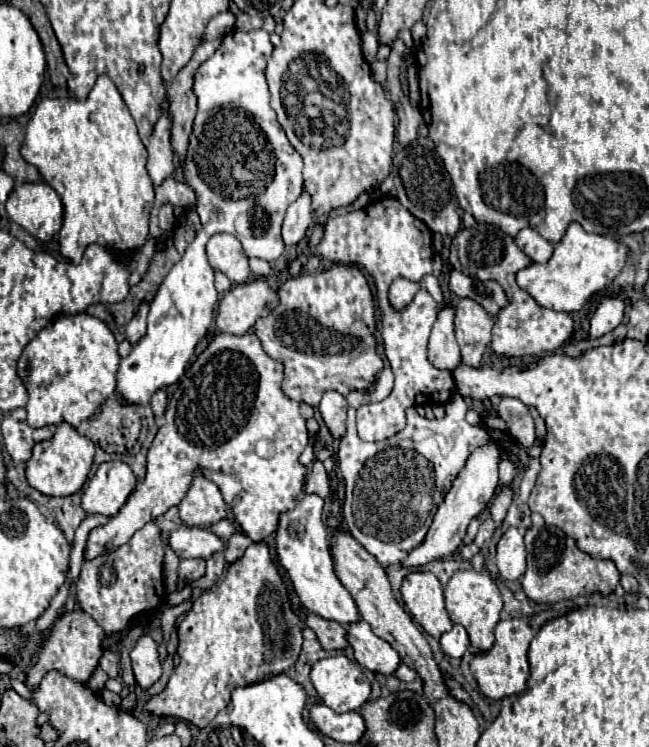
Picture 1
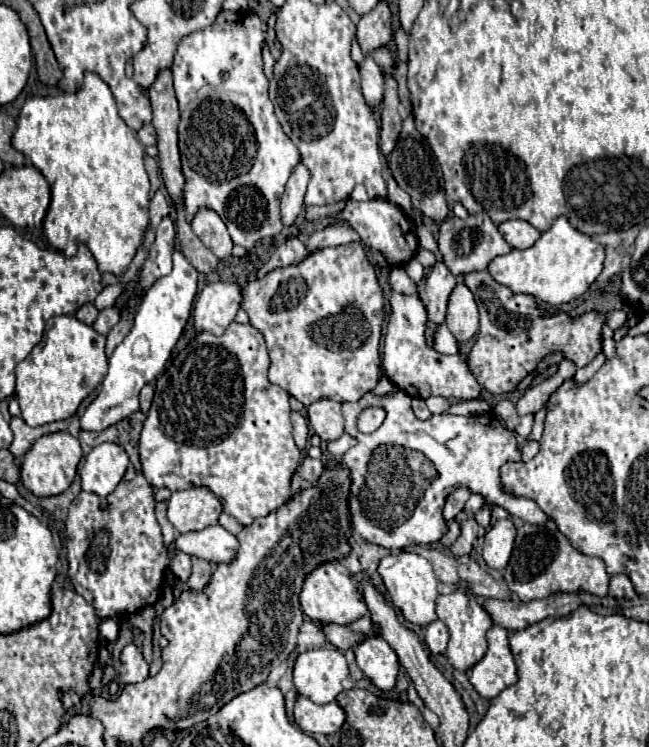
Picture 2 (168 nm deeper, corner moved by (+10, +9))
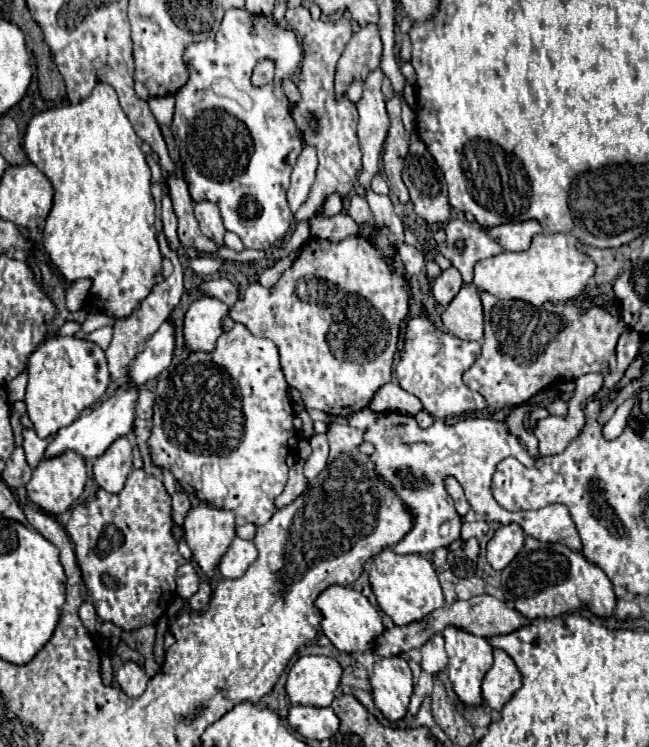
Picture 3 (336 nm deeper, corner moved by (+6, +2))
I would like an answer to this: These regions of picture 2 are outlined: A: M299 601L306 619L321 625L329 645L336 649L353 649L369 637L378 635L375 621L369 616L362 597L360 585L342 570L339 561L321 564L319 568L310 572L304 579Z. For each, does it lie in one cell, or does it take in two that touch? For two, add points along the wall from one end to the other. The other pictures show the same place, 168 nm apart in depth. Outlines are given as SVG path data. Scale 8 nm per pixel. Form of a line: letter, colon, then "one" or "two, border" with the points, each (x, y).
A: two, border (368, 615), (363, 615), (346, 625), (339, 625), (337, 623), (321, 625)

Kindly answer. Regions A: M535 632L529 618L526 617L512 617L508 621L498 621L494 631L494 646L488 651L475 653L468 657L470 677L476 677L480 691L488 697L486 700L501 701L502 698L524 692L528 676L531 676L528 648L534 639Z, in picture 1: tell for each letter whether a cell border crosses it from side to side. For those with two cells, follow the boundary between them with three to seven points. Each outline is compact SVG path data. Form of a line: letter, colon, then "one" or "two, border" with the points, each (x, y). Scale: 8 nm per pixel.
A: one

